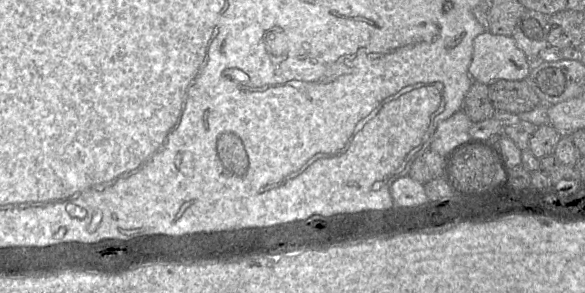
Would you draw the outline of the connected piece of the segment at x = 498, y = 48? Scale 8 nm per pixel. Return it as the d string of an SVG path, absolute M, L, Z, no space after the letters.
M485 31L473 41L468 68L472 82L488 86L497 80L525 80L531 68L532 63L517 48L513 36Z

